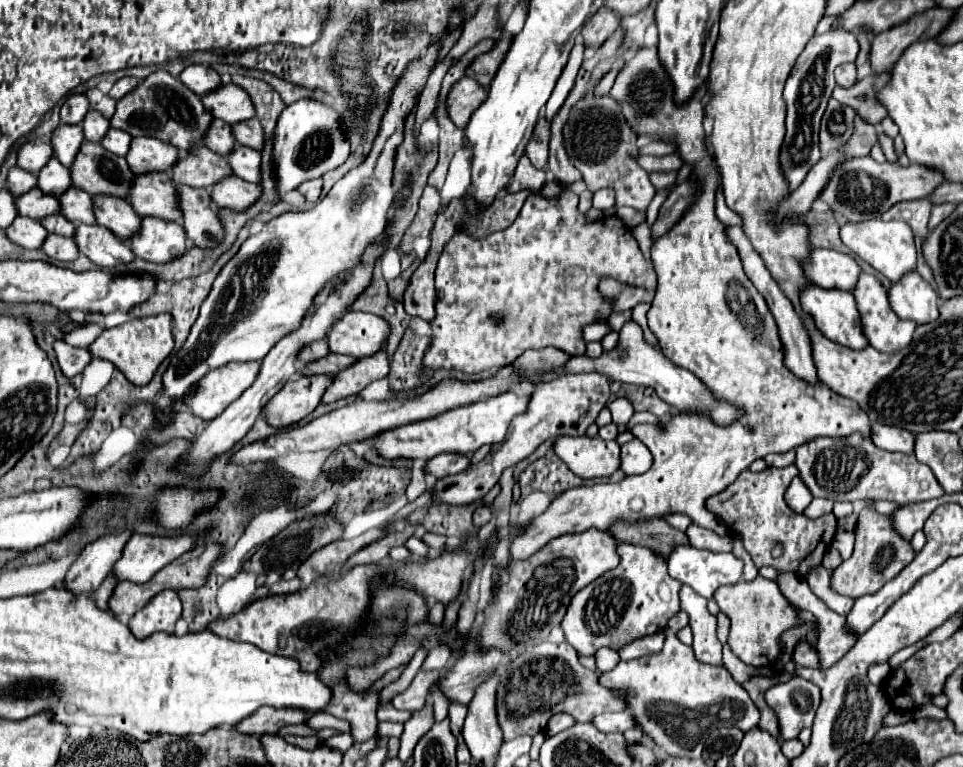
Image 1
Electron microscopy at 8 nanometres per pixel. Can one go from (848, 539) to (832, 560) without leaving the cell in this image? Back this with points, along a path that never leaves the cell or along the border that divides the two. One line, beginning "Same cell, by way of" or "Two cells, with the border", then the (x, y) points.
Two cells, with the border (831, 545), (834, 546), (834, 548), (838, 549), (838, 552), (840, 552), (840, 556), (843, 558), (843, 560)

